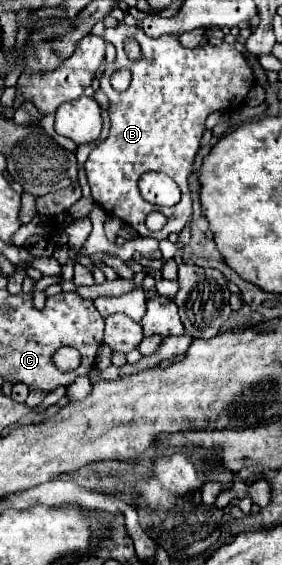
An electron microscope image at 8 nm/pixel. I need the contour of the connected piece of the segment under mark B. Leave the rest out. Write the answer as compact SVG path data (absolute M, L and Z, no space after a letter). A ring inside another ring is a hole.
M124 21L116 27L106 27L104 39L116 47L116 61L100 79L100 89L108 97L112 125L108 139L90 151L86 161L92 197L106 213L112 213L132 225L140 237L166 239L172 231L182 231L192 217L188 175L192 171L202 133L206 131L204 121L214 111L234 111L242 107L254 85L252 67L234 45L222 43L188 49L180 45L176 35L148 39L140 25L126 25ZM128 37L138 39L142 47L140 61L128 59L124 51L124 41ZM120 67L130 67L132 71L132 83L126 91L114 91L110 85L110 75ZM146 171L162 171L170 175L182 191L182 201L174 207L156 207L144 201L138 191L138 179ZM150 211L160 211L168 217L168 223L158 233L148 231L144 225Z

